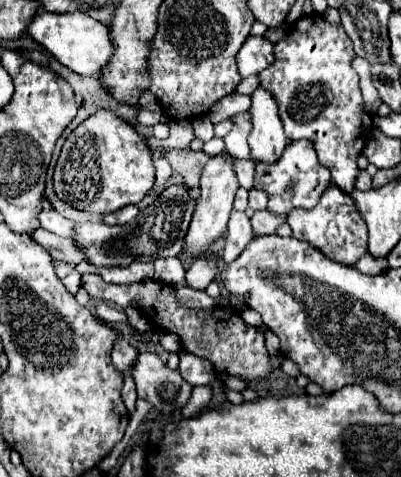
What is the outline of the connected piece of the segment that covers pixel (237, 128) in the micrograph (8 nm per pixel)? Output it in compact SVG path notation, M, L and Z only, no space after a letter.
M236 114L234 118L234 126L232 130L224 136L224 144L226 144L226 152L234 154L234 156L248 156L248 134L250 134L250 120L248 114Z

